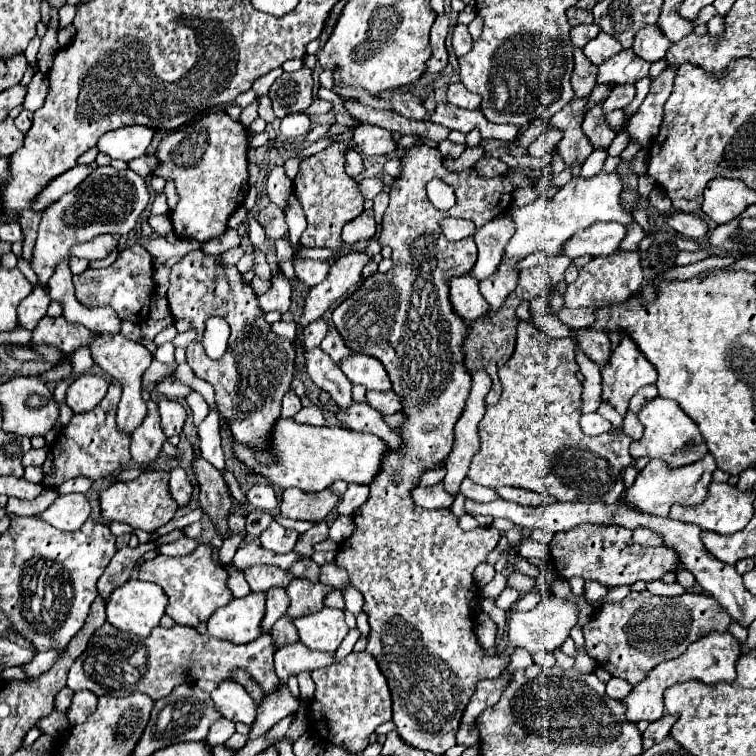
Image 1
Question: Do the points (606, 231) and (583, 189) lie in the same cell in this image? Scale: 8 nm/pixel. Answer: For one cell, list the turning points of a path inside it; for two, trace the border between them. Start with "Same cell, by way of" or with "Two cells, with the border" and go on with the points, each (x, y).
Two cells, with the border (567, 242), (570, 241), (570, 238), (573, 238), (573, 235), (578, 230), (589, 228), (598, 222), (619, 222), (626, 227)

